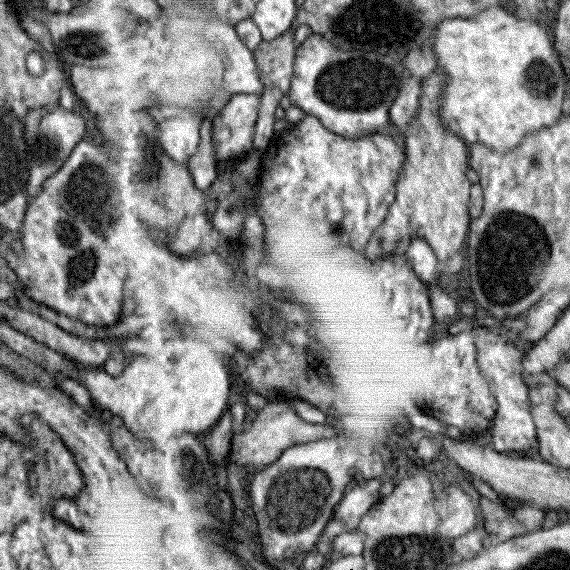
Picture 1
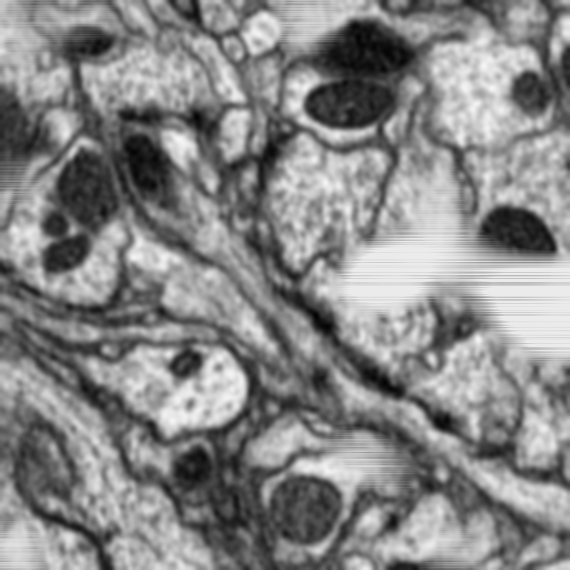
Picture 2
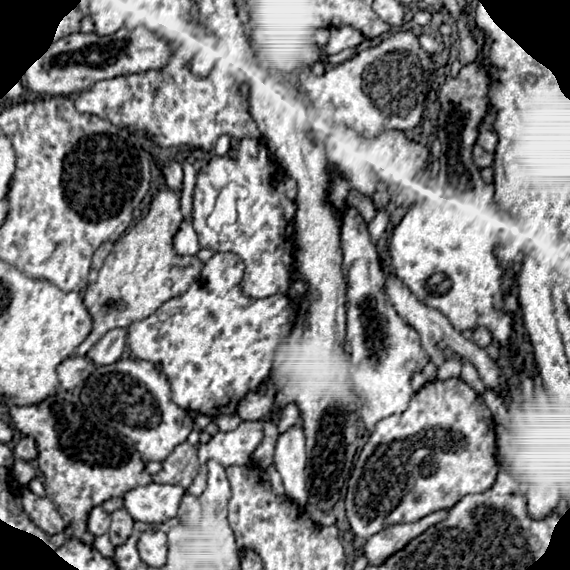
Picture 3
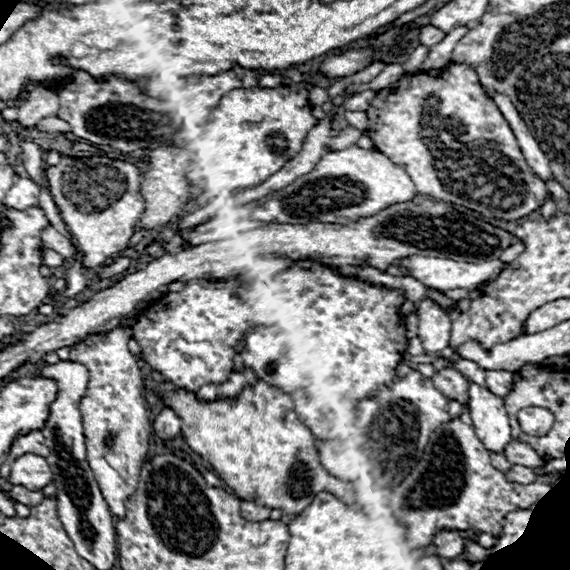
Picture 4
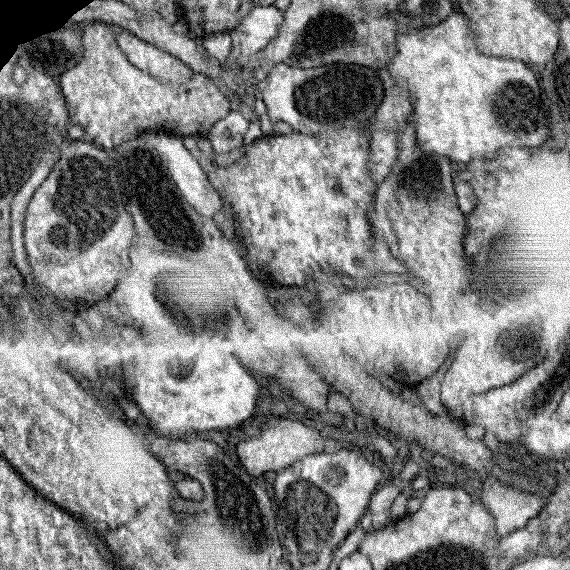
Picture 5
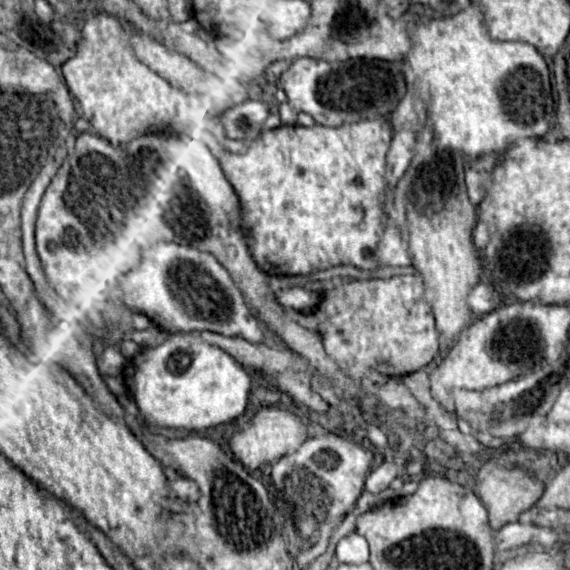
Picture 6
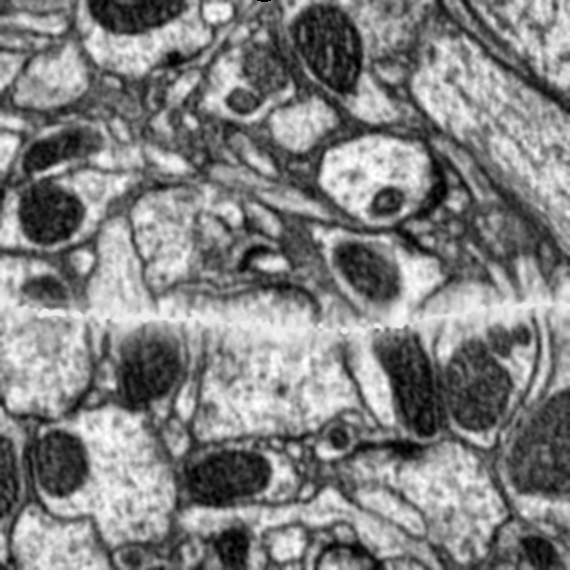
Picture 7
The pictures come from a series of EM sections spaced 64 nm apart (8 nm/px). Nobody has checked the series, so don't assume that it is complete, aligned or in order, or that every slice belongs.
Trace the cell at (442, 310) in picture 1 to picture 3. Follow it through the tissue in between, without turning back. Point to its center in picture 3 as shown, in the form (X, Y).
(173, 176)

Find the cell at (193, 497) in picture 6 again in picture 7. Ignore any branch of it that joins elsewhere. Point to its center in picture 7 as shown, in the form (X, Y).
(393, 73)

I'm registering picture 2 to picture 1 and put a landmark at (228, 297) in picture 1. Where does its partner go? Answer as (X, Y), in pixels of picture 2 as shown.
(251, 302)

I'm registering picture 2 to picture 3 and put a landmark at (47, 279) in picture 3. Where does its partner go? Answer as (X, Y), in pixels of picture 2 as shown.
(496, 145)

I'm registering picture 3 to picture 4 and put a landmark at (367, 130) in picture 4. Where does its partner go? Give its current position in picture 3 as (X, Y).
(443, 379)

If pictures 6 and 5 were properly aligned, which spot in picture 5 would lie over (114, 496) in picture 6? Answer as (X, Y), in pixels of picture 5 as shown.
(114, 499)

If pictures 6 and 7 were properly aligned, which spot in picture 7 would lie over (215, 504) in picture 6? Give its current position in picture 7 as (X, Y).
(354, 57)

